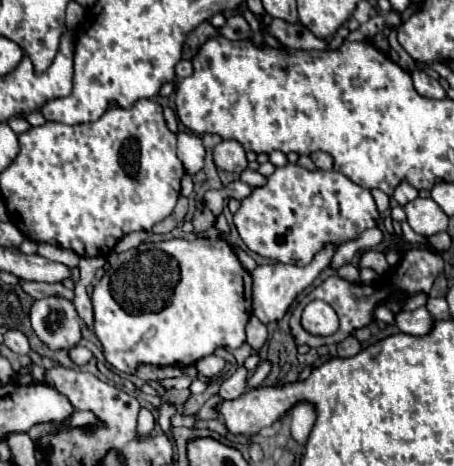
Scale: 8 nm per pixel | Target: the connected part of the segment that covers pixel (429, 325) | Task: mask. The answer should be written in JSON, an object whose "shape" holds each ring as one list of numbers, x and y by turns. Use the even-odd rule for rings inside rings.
{"shape":[[422,306,422,308,416,308,412,312,396,314,396,326,404,334,410,334,410,336,426,336,432,332,434,320,432,320,430,312]]}

